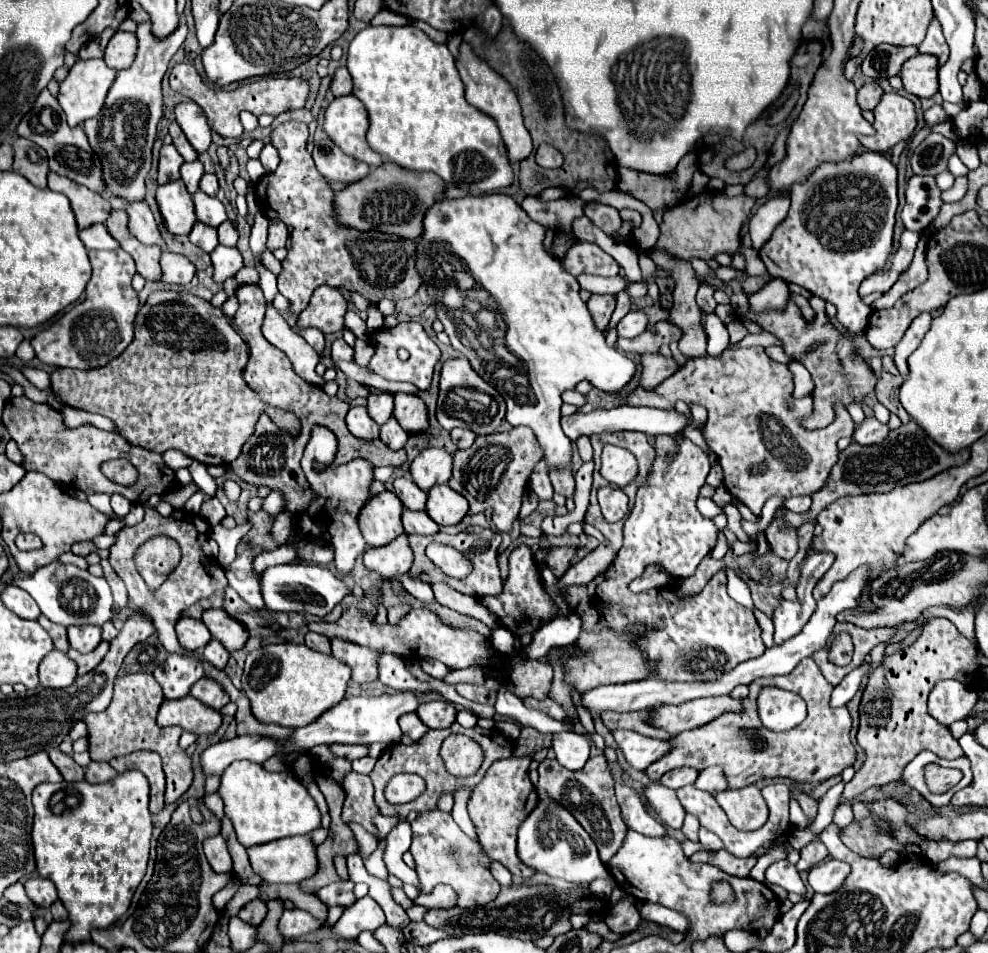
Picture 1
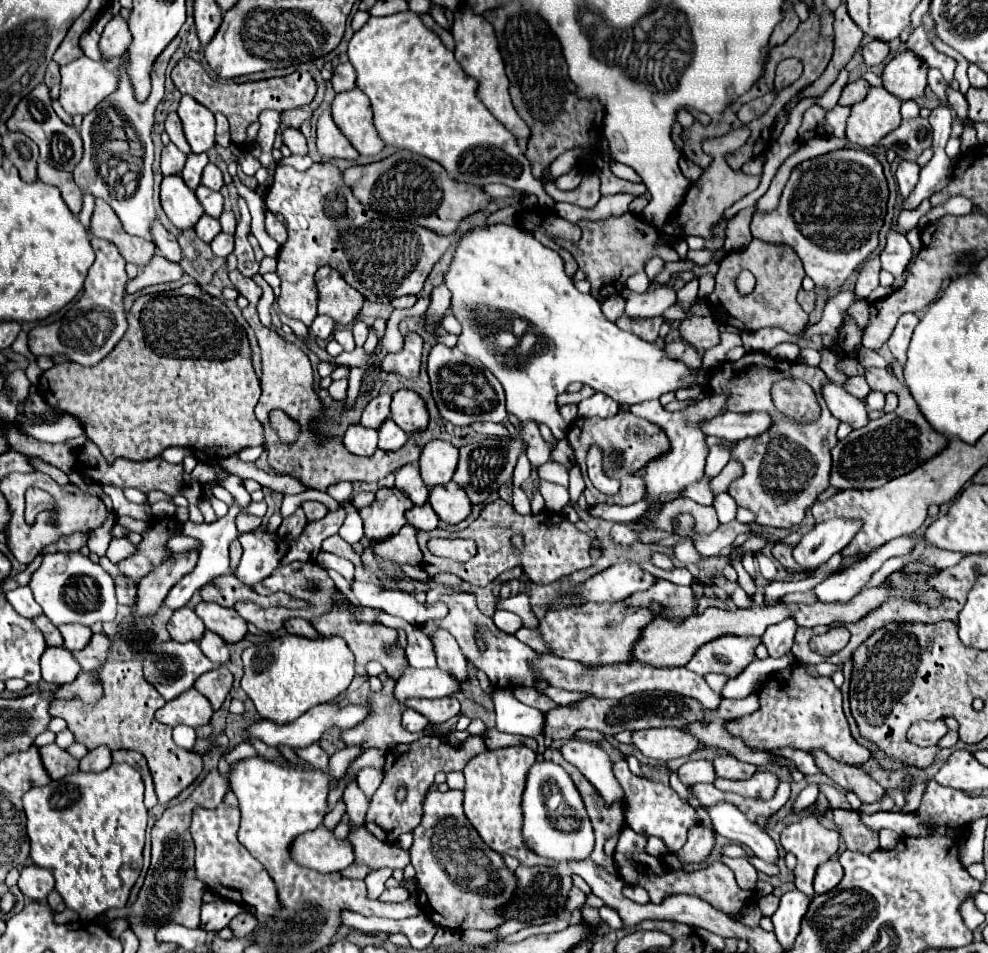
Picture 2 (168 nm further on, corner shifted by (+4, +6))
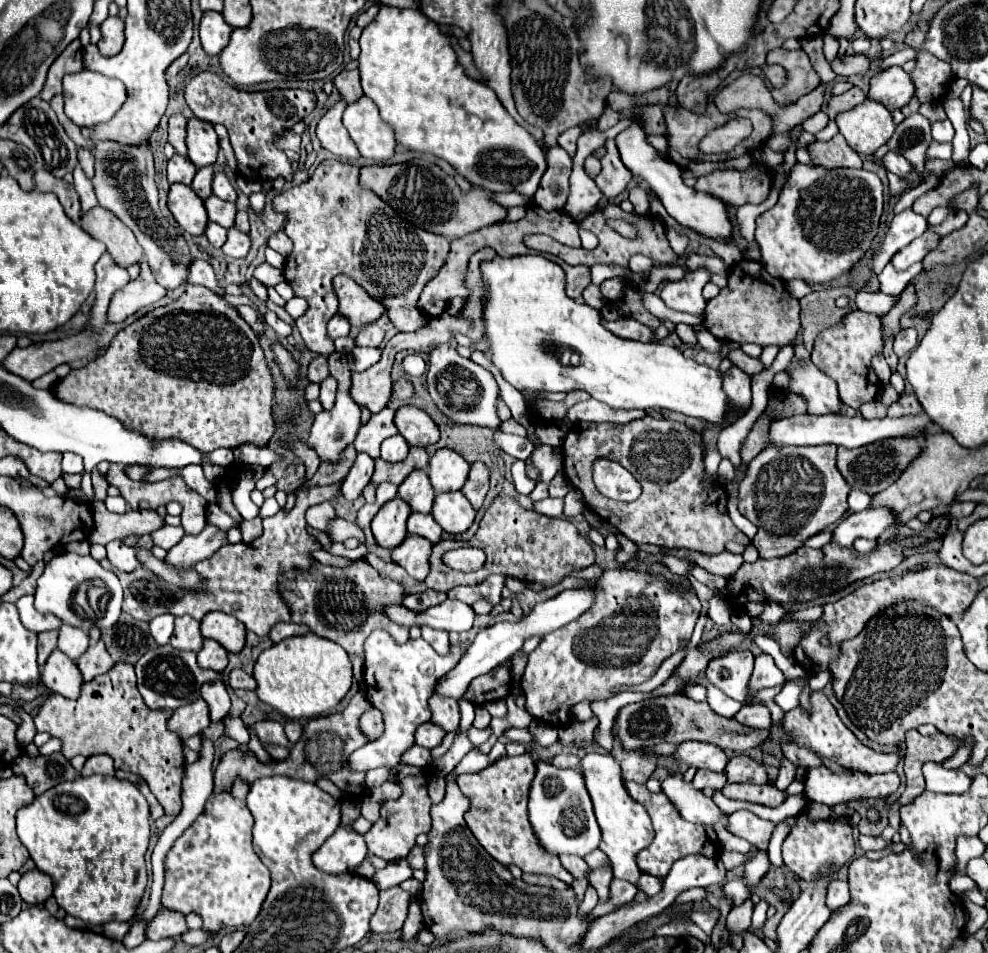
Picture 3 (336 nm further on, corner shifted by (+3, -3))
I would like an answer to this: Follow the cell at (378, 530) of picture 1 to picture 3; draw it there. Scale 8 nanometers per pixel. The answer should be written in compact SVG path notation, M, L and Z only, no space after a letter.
M400 496L386 502L372 520L372 532L376 542L390 550L400 546L408 536L406 520L410 514L412 514L410 506Z

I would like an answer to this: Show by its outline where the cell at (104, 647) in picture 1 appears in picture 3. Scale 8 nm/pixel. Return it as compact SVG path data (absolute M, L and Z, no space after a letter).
M98 640L96 644L90 644L88 650L78 658L78 668L84 676L84 682L90 682L92 678L106 674L112 666L114 666L114 660L106 652L106 646L102 640Z

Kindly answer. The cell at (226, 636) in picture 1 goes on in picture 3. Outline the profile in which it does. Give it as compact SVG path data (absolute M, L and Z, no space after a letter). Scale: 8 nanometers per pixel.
M208 612L202 620L202 636L220 642L226 652L240 652L246 644L246 628L224 612Z

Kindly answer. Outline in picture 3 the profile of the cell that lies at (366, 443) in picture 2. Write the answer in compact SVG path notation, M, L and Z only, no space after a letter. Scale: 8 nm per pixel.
M358 454L350 474L342 482L342 494L346 500L354 502L362 494L364 486L370 482L372 470L374 470L374 460L368 454Z

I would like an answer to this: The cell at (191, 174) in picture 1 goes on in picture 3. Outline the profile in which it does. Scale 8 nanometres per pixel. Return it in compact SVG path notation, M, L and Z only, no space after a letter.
M206 166L206 168L200 168L196 172L196 178L192 182L192 190L202 198L206 200L210 194L212 194L212 178L214 178L214 168L212 166Z

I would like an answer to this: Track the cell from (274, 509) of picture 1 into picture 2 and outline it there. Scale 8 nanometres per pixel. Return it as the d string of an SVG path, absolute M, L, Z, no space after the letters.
M305 501L301 507L309 522L317 521L328 513L327 507L318 501Z

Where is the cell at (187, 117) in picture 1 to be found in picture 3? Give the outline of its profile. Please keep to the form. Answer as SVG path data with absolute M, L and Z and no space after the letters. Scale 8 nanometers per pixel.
M192 118L188 122L188 158L194 162L196 168L212 166L218 158L218 136L212 128L212 124Z

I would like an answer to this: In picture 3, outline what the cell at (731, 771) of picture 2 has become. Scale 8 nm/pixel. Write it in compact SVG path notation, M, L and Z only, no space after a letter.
M734 756L728 766L726 766L726 776L728 782L754 782L754 784L766 784L768 782L768 774L766 768L754 760L752 756Z

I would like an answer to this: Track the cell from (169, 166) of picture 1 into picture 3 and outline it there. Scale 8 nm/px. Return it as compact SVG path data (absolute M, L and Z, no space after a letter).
M174 154L168 160L168 182L170 184L176 184L178 182L178 184L190 186L194 176L196 176L196 166L192 166L192 162L190 162L188 156Z

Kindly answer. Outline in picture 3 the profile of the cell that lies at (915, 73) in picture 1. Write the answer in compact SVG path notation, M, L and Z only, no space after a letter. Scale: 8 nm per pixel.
M900 66L882 70L870 80L868 98L884 104L890 112L902 108L912 98L912 94L914 94L912 78Z

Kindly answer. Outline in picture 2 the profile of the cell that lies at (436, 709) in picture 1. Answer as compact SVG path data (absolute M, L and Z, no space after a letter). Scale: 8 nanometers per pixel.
M443 697L443 699L409 699L407 707L419 711L431 723L445 723L451 717L459 715L459 701L455 697Z

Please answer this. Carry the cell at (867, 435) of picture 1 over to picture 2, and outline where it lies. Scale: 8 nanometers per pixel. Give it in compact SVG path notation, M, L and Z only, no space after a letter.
M829 383L829 385L823 387L823 397L825 397L829 411L837 419L841 419L843 423L849 423L853 429L867 425L869 411L867 411L865 403L861 399L849 395L847 391L843 391L843 387Z

